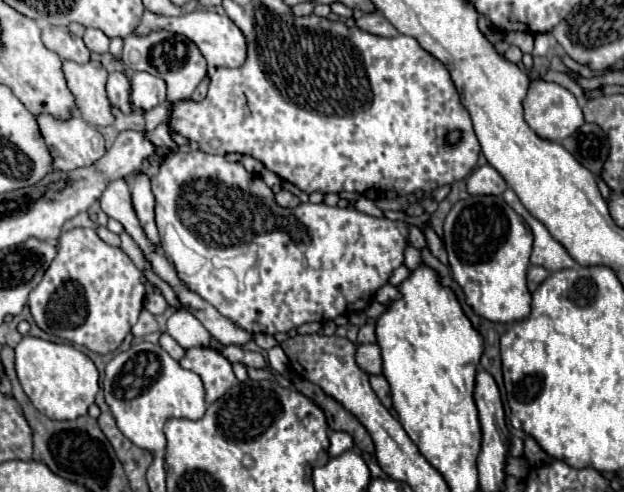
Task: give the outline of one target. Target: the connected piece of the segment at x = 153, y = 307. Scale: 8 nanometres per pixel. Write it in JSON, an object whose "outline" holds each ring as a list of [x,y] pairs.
{"outline":[[[151,293],[145,297],[145,309],[153,315],[161,315],[167,309],[167,301],[161,293]]]}

